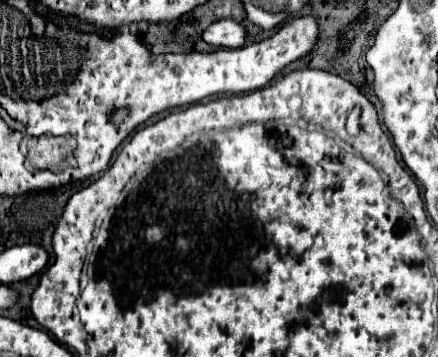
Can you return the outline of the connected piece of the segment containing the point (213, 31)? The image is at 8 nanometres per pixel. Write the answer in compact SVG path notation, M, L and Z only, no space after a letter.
M223 18L213 22L203 34L201 38L215 48L239 48L245 44L245 28L241 24L237 24L235 20Z

